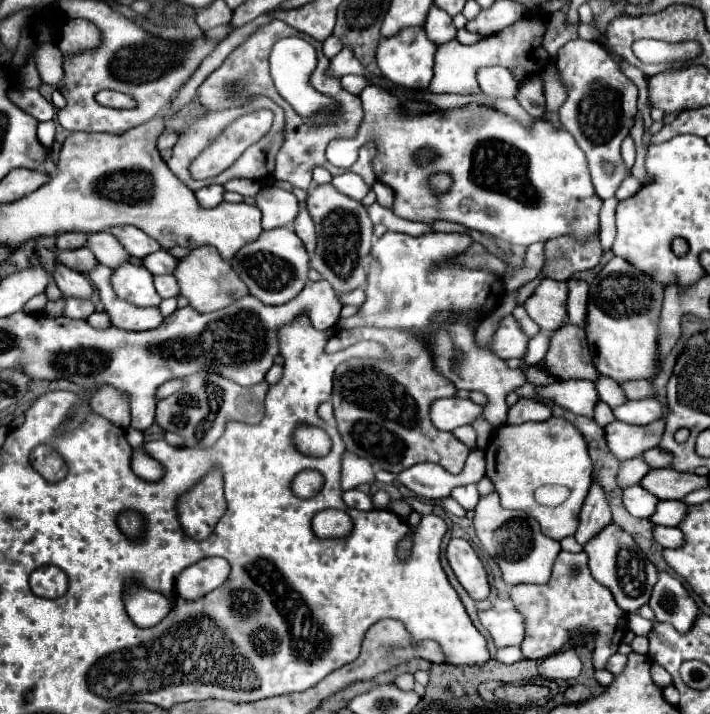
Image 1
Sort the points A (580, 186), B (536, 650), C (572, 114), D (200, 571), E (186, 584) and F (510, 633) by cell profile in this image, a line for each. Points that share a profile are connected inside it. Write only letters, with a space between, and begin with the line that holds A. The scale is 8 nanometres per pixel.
A
B
C
D E
F

